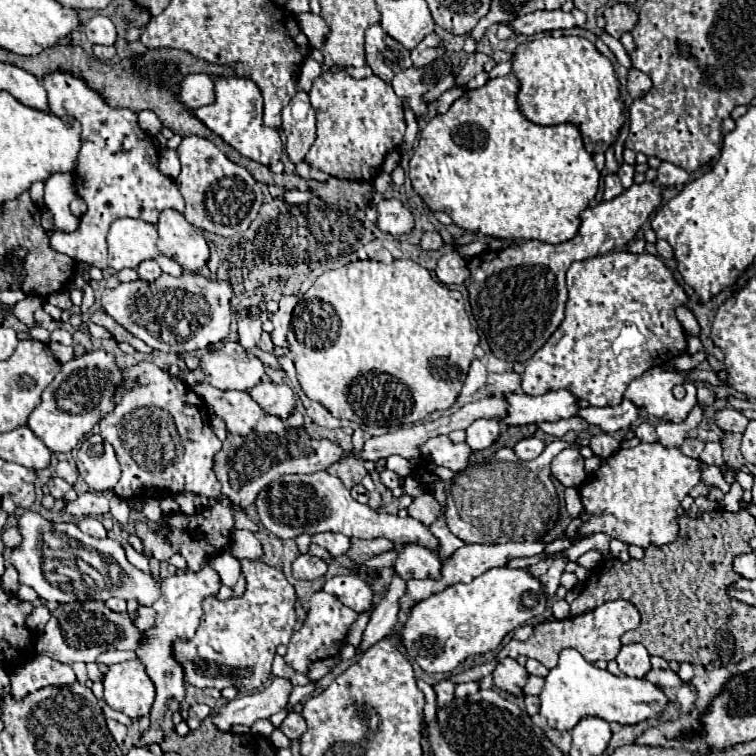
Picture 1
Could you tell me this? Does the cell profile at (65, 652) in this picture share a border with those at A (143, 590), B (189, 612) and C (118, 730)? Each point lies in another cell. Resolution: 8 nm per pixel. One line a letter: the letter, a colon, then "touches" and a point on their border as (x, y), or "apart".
A: touches (83, 601)
B: touches (140, 641)
C: apart

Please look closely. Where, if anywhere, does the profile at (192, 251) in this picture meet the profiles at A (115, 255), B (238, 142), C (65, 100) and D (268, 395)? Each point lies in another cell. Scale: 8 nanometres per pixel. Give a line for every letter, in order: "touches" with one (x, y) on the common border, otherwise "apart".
A: touches (157, 239)
B: apart
C: touches (166, 209)
D: apart

